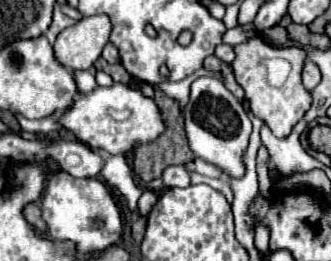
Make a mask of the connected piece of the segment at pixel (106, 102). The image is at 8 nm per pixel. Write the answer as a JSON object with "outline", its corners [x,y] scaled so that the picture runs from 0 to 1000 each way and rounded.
{"outline":[[[344,318],[332,333],[290,333],[278,356],[236,364],[211,418],[187,433],[175,471],[224,510],[236,540],[266,556],[272,571],[326,579],[338,594],[375,594],[405,571],[405,556],[423,556],[429,540],[465,540],[495,479],[489,448],[477,433],[477,402],[435,372],[423,341],[387,333],[375,318]]]}

